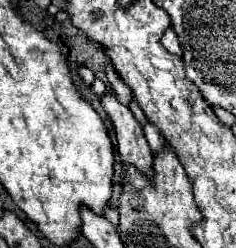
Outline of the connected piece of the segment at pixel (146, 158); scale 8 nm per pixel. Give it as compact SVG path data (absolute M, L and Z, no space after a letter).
M106 92L102 96L102 106L114 124L118 152L122 156L122 162L134 164L136 168L142 168L144 174L152 176L152 162L154 162L152 150L150 150L144 130L142 130L140 122L136 120L136 116L132 114L130 106L122 104L114 92Z

